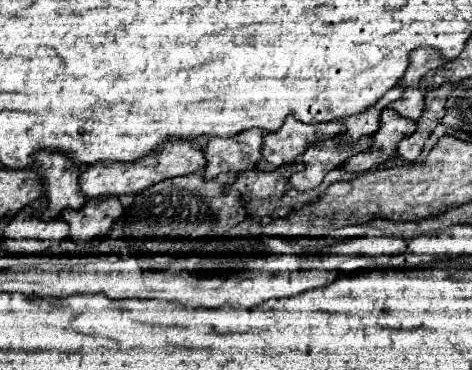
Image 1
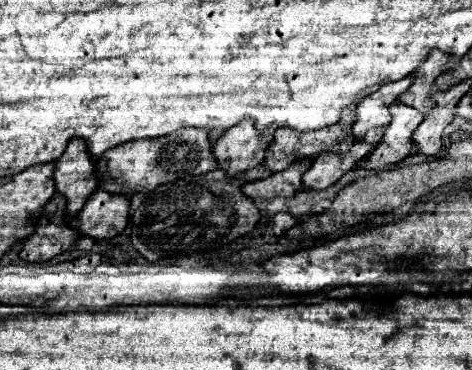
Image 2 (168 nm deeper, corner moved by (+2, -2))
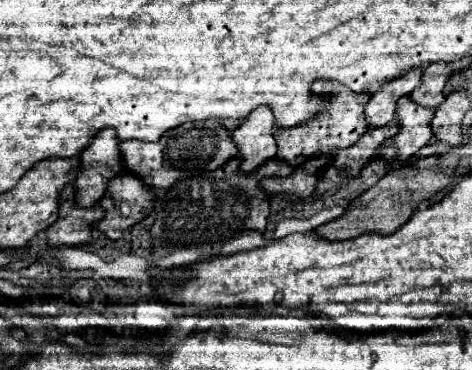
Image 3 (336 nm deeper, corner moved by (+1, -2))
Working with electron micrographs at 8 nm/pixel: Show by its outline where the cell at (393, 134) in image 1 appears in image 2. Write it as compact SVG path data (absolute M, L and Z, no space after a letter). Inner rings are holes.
M394 102L390 106L390 114L392 114L392 120L384 132L384 138L366 157L366 163L365 161L362 165L360 165L361 162L358 163L359 167L382 170L410 156L412 150L406 150L406 148L408 144L412 144L414 130L424 122L424 114L400 102Z

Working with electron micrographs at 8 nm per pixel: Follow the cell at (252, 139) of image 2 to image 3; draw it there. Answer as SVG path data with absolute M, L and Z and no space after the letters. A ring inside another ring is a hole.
M259 106L247 116L247 120L237 126L231 134L241 158L241 172L251 172L265 164L269 158L277 156L277 144L273 138L273 114L267 106ZM275 144L275 146L273 146ZM255 166L255 168L253 168Z

